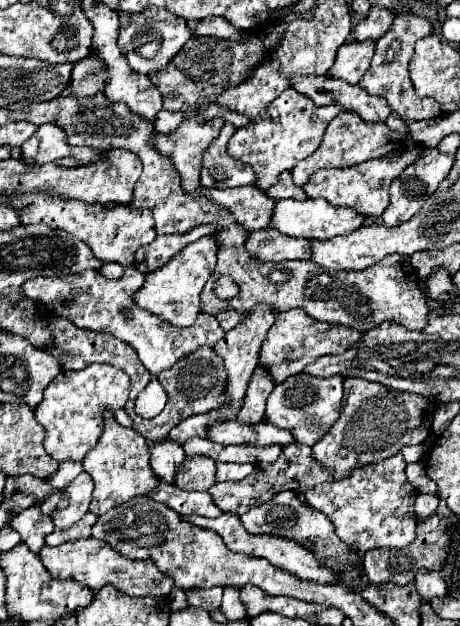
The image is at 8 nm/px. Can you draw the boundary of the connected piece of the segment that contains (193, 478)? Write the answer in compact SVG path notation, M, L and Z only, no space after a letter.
M194 455L186 457L176 471L174 485L184 489L184 491L208 491L210 485L216 483L216 465L210 457L204 455Z

